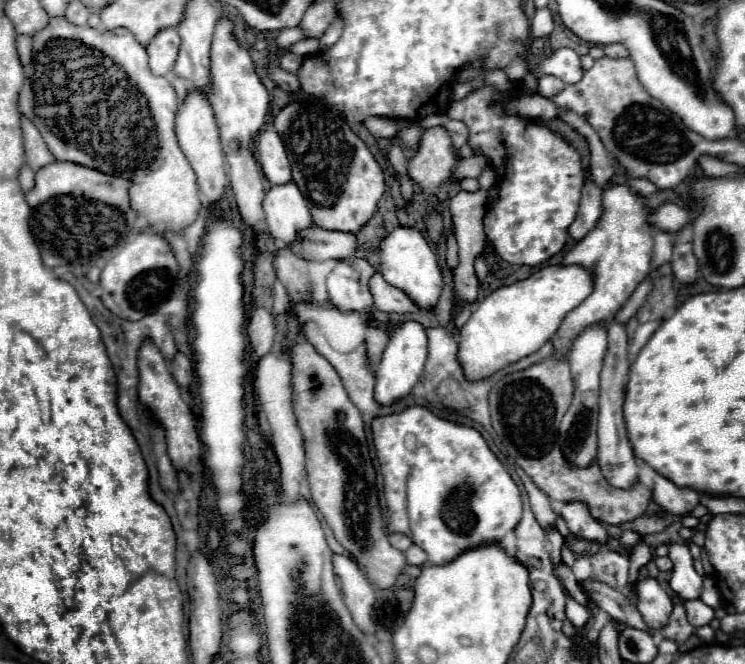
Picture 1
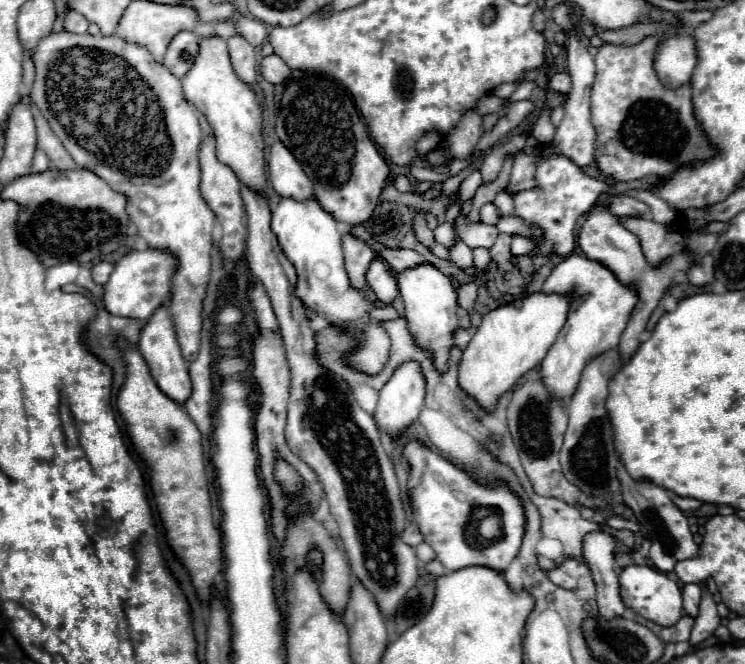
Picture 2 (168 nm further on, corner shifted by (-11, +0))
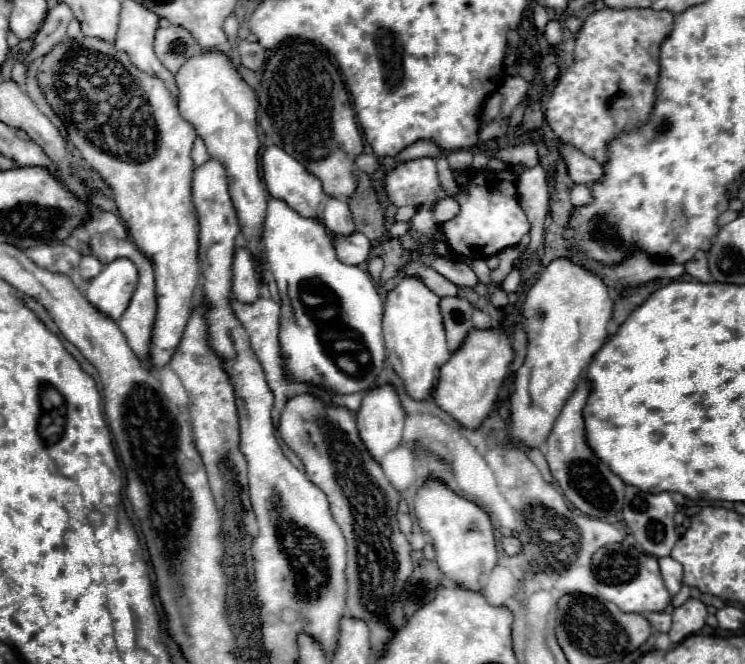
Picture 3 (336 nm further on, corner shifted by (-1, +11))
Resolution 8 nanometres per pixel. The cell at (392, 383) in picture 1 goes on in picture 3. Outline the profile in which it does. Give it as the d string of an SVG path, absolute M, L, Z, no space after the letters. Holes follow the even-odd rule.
M390 384L376 386L376 388L372 388L364 394L362 406L356 414L356 422L358 422L360 438L366 444L366 448L370 450L370 454L374 456L376 462L380 462L384 458L384 454L388 454L390 450L394 450L402 442L404 420L406 420L406 412L400 404L400 398L398 398L398 392L396 392L394 386L390 386Z

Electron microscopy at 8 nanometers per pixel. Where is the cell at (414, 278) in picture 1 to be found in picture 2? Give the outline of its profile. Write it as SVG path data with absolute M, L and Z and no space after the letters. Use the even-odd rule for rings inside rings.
M424 263L400 273L398 289L404 299L404 319L408 323L408 331L414 339L414 345L428 351L434 359L436 371L444 373L448 367L448 353L454 345L454 331L458 327L456 289L452 281L444 273L440 273L434 265Z

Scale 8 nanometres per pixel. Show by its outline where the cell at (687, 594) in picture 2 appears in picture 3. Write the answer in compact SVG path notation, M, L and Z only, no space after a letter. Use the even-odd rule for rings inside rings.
M670 556L658 558L658 564L660 564L660 572L662 572L662 578L666 582L668 592L672 596L676 596L680 592L680 588L682 588L682 564L672 560Z

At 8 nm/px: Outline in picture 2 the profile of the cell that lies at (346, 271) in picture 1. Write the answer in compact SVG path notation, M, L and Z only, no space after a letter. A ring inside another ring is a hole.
M352 233L342 235L342 245L344 245L344 261L346 261L346 271L348 271L350 283L358 291L364 291L366 289L364 275L368 271L368 263L376 257L376 253L364 239L360 239Z

